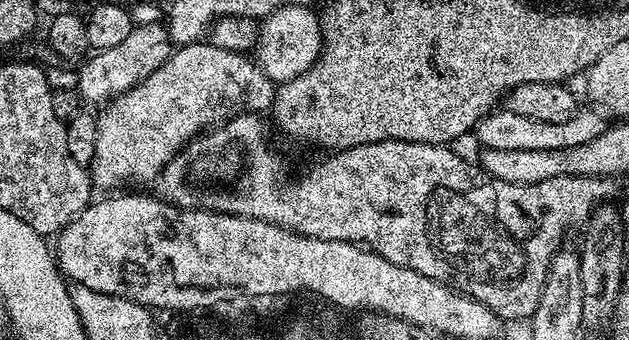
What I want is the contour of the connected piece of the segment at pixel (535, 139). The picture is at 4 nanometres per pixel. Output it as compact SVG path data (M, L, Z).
M581 107L577 109L570 119L562 123L531 119L502 108L485 115L477 123L474 134L475 137L478 136L482 142L480 144L485 149L492 147L506 151L565 150L568 147L578 147L584 143L589 143L590 140L596 139L604 129L607 129L607 121L604 122L602 118L604 116L593 107L590 108Z

